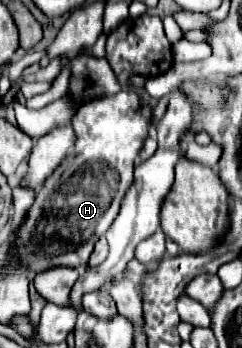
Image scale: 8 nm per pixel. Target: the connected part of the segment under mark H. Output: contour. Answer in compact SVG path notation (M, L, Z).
M120 91L116 95L94 99L78 109L78 113L72 119L72 127L78 135L74 153L70 153L60 163L60 167L46 179L44 189L36 197L36 205L28 211L26 225L18 231L16 255L20 257L20 263L30 269L30 277L34 277L34 273L38 271L58 265L86 267L88 257L94 249L92 243L96 243L98 237L104 235L108 225L116 219L124 193L130 189L130 183L134 179L134 159L138 157L148 137L150 125L152 113L144 113L140 97L132 91Z

